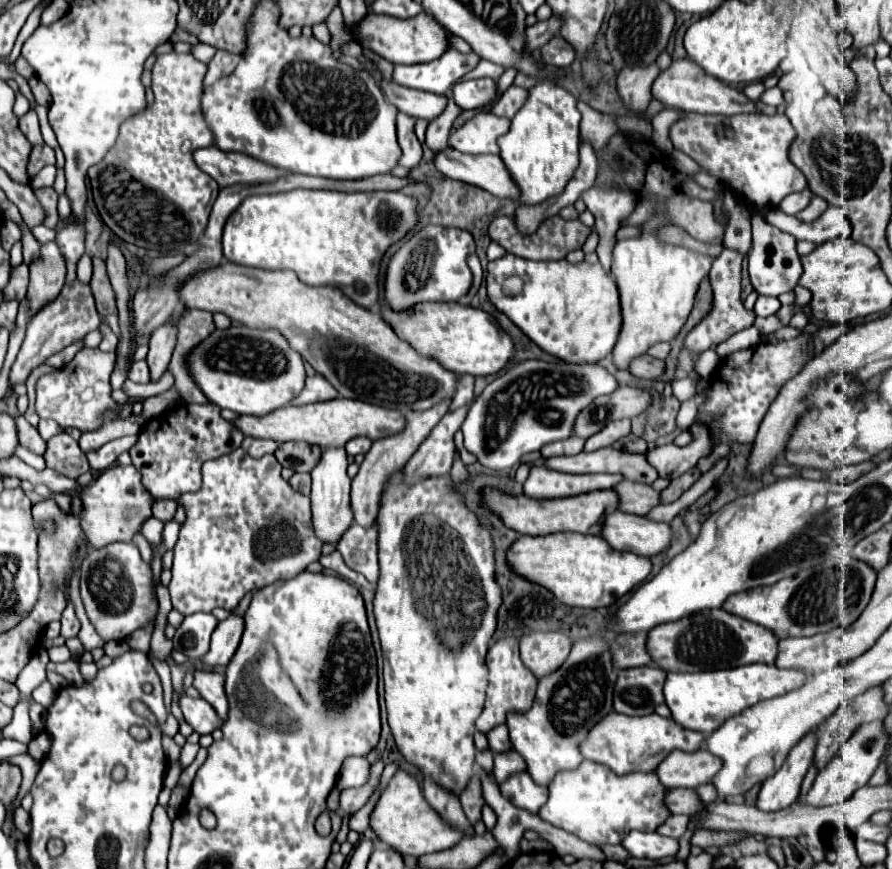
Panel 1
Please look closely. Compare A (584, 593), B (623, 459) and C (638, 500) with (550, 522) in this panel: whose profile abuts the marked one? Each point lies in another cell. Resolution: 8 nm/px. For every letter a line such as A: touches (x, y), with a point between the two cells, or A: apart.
A: touches (561, 533)
B: apart
C: touches (618, 498)

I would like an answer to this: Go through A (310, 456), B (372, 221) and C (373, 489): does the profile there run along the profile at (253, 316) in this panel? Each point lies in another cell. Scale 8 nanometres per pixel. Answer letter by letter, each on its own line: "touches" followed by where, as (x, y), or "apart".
A: apart
B: touches (302, 281)
C: touches (427, 408)

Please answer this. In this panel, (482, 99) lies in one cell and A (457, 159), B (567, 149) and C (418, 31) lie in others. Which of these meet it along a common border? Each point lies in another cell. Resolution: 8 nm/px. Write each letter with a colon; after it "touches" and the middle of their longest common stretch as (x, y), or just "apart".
A: apart
B: apart
C: apart

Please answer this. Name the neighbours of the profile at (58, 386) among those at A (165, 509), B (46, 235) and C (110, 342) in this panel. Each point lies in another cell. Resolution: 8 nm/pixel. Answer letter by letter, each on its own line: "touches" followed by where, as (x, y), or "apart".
A: apart
B: apart
C: touches (105, 351)

